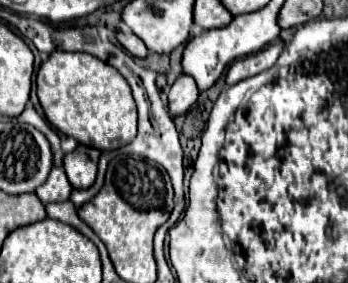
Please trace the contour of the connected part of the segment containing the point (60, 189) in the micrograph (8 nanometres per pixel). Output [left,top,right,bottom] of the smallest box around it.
[37,168,73,204]

